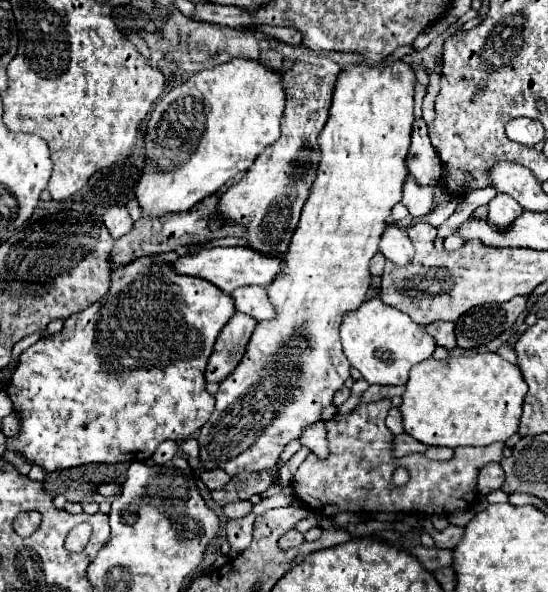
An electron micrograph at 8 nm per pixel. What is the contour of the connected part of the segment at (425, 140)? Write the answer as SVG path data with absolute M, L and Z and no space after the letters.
M422 119L414 121L412 145L406 157L406 167L418 185L434 187L440 179L440 159L430 143L428 127Z

